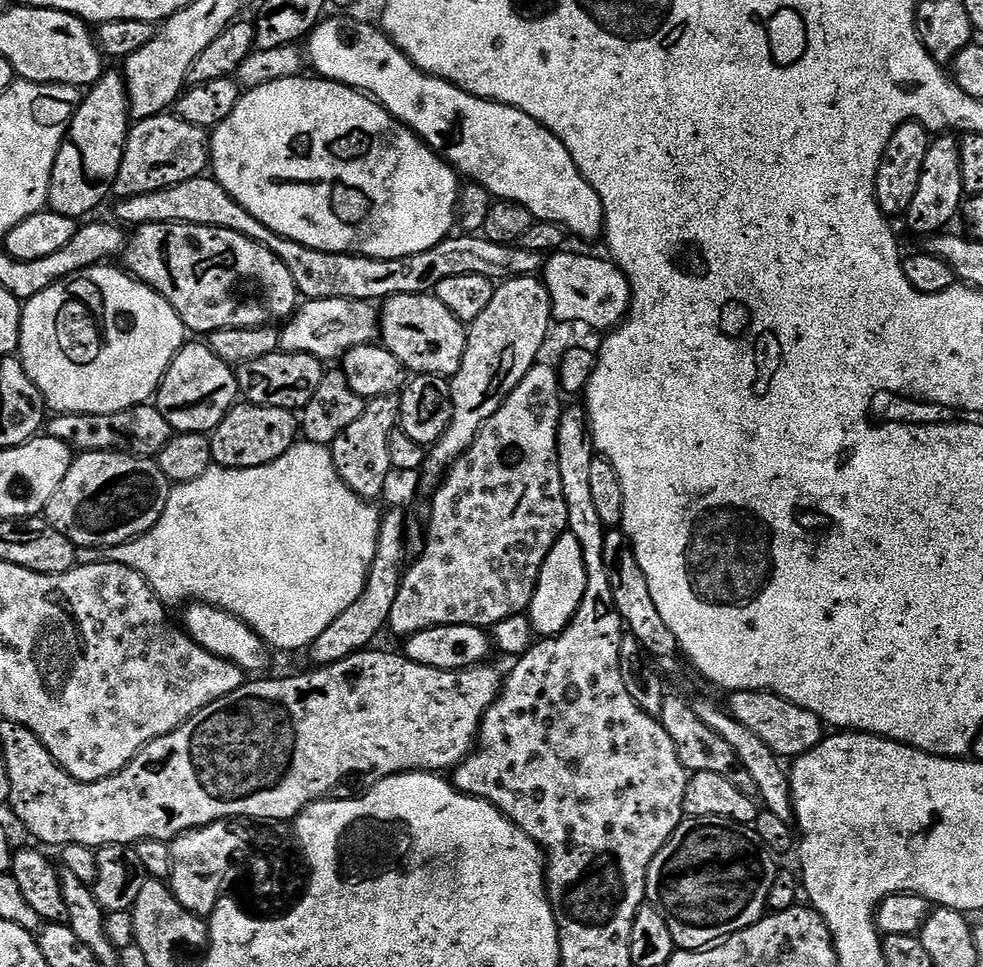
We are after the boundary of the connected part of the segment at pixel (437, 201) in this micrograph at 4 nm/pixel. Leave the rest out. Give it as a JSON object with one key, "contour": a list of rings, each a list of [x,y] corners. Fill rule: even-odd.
{"contour":[[[307,75],[282,78],[278,82],[266,82],[266,86],[247,89],[230,111],[230,116],[211,129],[210,172],[220,183],[222,190],[226,190],[226,194],[230,194],[230,198],[234,198],[238,206],[250,210],[250,214],[254,214],[254,218],[258,218],[262,226],[319,252],[353,252],[357,256],[373,256],[379,260],[406,258],[410,254],[422,254],[422,250],[430,250],[453,235],[457,227],[456,203],[462,183],[456,169],[451,168],[433,148],[427,148],[402,121],[395,120],[371,96],[336,80]]]}

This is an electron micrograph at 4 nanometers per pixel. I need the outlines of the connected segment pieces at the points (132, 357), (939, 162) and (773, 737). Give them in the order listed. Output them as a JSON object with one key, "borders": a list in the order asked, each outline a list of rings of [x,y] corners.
{"borders":[[[[97,266],[87,268],[81,272],[75,272],[65,280],[60,280],[54,286],[42,290],[34,298],[30,298],[23,305],[20,313],[20,346],[18,358],[24,364],[26,374],[38,386],[38,390],[44,396],[44,403],[53,413],[77,412],[87,416],[98,414],[114,414],[127,408],[133,408],[139,404],[147,404],[155,397],[160,388],[162,378],[170,366],[170,362],[179,354],[186,343],[186,329],[184,323],[178,318],[178,314],[170,306],[170,302],[162,299],[155,290],[147,288],[141,280],[135,280],[133,276],[116,266]]],[[[940,134],[928,145],[926,162],[922,166],[922,178],[918,182],[918,194],[914,194],[914,202],[910,202],[906,213],[908,228],[917,232],[921,238],[940,234],[952,219],[957,219],[965,199],[964,179],[962,178],[962,162],[960,161],[961,141],[952,134]]],[[[746,690],[745,692],[734,692],[727,697],[726,711],[729,716],[733,716],[746,730],[754,730],[770,750],[774,750],[781,758],[795,758],[806,754],[818,746],[826,735],[826,725],[823,720],[819,720],[810,710],[802,710],[802,706],[794,706],[786,698],[779,696],[777,692],[755,692]]]]}

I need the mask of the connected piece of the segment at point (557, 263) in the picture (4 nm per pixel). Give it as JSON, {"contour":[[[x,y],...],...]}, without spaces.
{"contour":[[[557,250],[547,257],[542,279],[550,294],[552,315],[568,324],[585,324],[599,334],[620,327],[632,304],[632,287],[626,274],[611,259],[575,256],[569,250]]]}

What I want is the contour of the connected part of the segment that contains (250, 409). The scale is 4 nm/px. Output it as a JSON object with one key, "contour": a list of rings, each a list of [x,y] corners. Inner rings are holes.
{"contour":[[[237,402],[218,422],[210,434],[212,442],[212,463],[222,468],[253,468],[266,466],[274,458],[282,458],[286,450],[298,440],[298,416],[291,408],[258,406],[247,402]]]}

